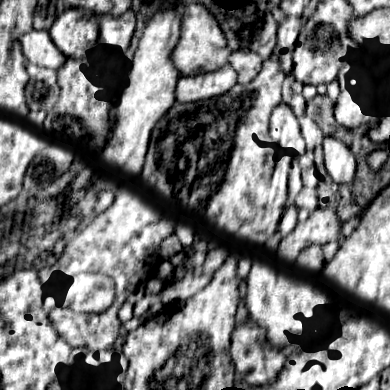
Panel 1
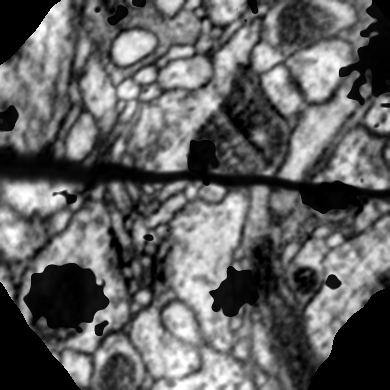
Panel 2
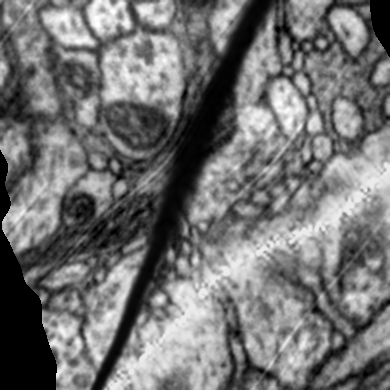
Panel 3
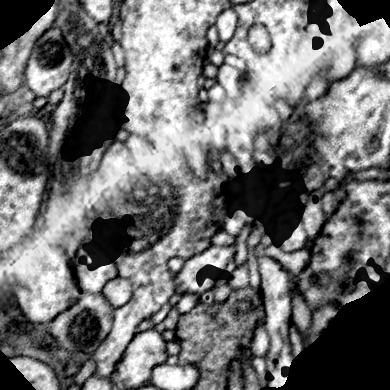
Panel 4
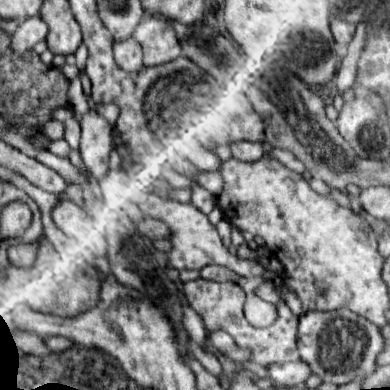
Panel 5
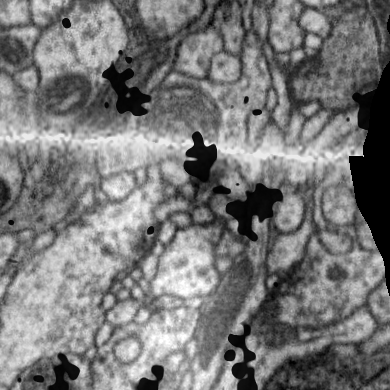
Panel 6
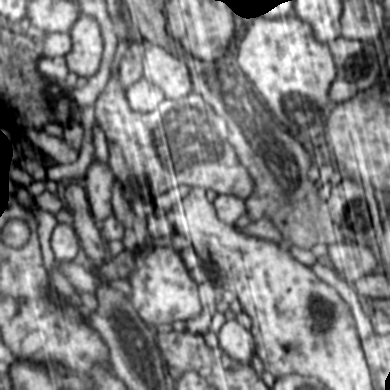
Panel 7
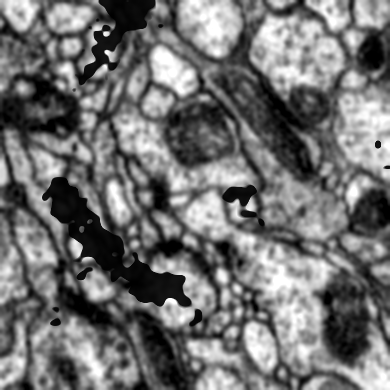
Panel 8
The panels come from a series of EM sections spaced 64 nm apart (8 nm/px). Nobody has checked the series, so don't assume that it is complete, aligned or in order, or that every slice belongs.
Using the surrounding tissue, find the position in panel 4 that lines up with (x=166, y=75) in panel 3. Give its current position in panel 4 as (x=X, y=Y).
(x=15, y=208)

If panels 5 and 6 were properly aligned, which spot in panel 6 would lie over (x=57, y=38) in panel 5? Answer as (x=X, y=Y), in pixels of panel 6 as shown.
(x=293, y=36)

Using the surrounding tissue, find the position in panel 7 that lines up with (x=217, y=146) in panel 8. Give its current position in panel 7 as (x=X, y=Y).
(x=203, y=147)

